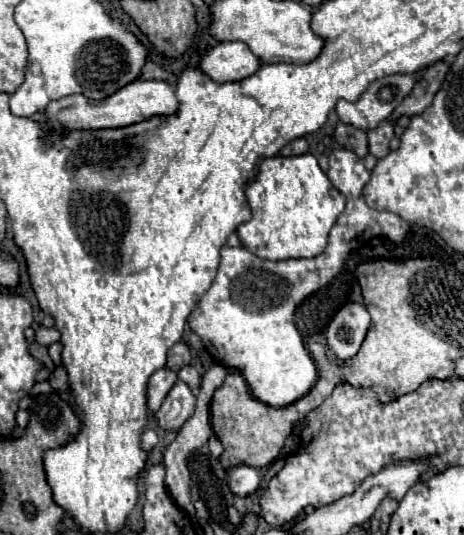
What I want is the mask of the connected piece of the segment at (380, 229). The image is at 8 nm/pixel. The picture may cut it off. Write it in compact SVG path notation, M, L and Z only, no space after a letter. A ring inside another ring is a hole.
M335 150L329 156L329 170L327 176L331 180L331 184L345 196L347 204L343 214L337 218L335 226L331 228L329 233L329 244L327 248L309 260L283 260L283 262L271 262L271 260L263 260L255 254L251 254L245 246L223 246L221 248L221 262L219 262L219 270L217 276L211 284L211 288L203 294L203 298L199 300L197 308L191 312L189 316L189 326L191 330L203 340L205 348L209 350L209 354L223 366L227 368L235 368L243 374L245 382L249 384L253 396L259 402L265 402L269 406L289 406L293 402L297 402L299 398L303 398L313 384L317 382L317 368L315 362L311 358L311 354L305 350L303 346L303 338L299 334L299 330L293 324L293 314L295 308L299 306L299 302L303 298L307 298L309 294L317 292L319 288L323 288L325 284L329 284L343 268L343 262L347 258L347 254L355 248L359 248L363 242L375 238L375 236L385 236L393 242L403 242L405 234L409 232L409 224L399 218L393 212L381 212L375 208L369 208L363 200L363 186L369 182L369 172L363 166L363 160L359 156L355 156L349 150Z

